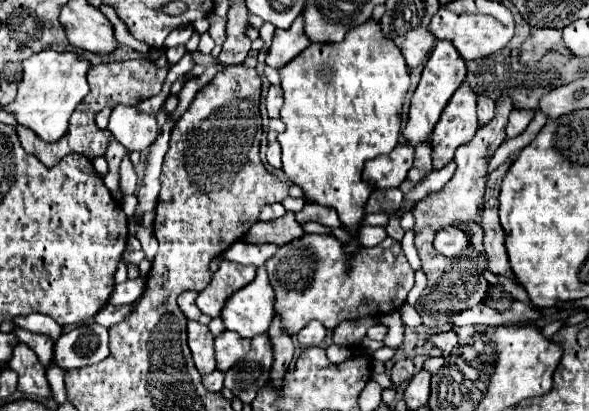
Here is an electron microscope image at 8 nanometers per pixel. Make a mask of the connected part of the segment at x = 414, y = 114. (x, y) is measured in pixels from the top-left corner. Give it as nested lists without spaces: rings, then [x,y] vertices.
[[[440,40],[436,44],[436,48],[432,50],[432,54],[430,54],[430,58],[428,58],[424,70],[422,70],[420,84],[418,84],[418,88],[414,92],[414,98],[412,98],[412,104],[410,104],[408,124],[402,132],[402,136],[406,138],[406,142],[412,148],[418,148],[420,144],[430,144],[432,142],[432,130],[438,124],[438,118],[440,118],[444,106],[448,104],[450,96],[458,90],[458,86],[464,82],[464,78],[466,78],[464,58],[458,54],[454,44],[450,44],[446,40]]]

